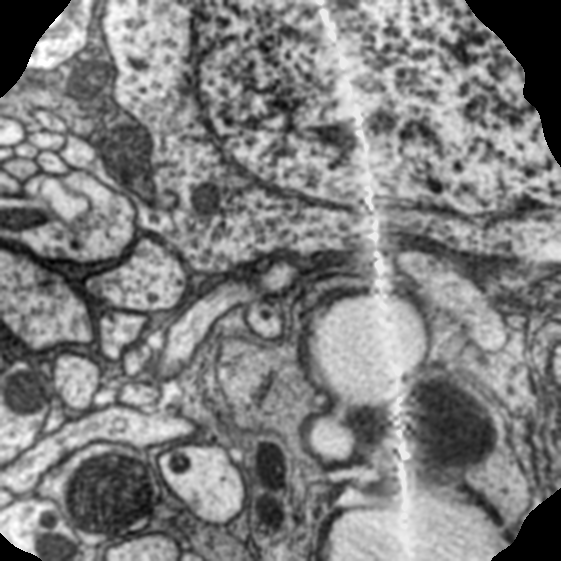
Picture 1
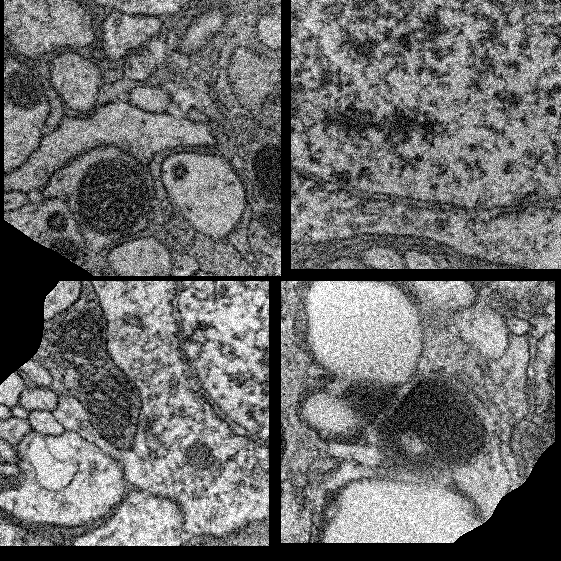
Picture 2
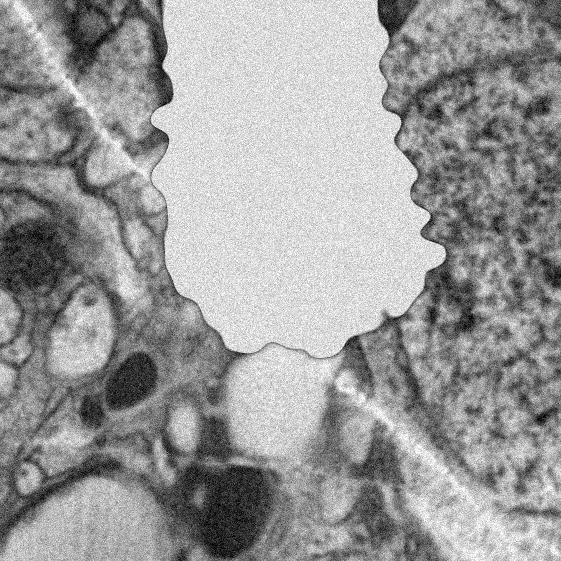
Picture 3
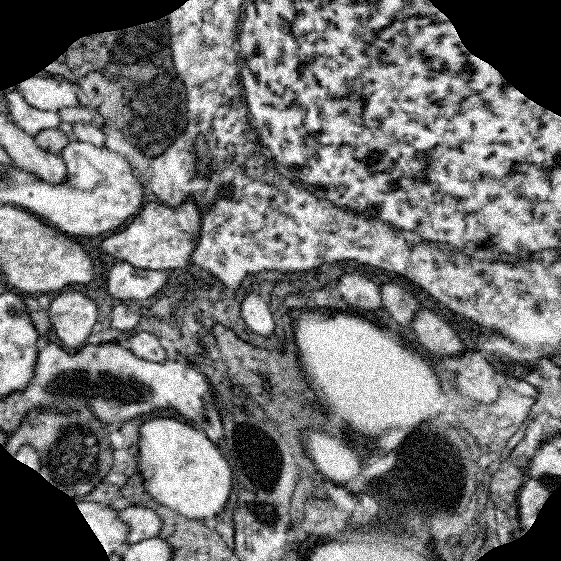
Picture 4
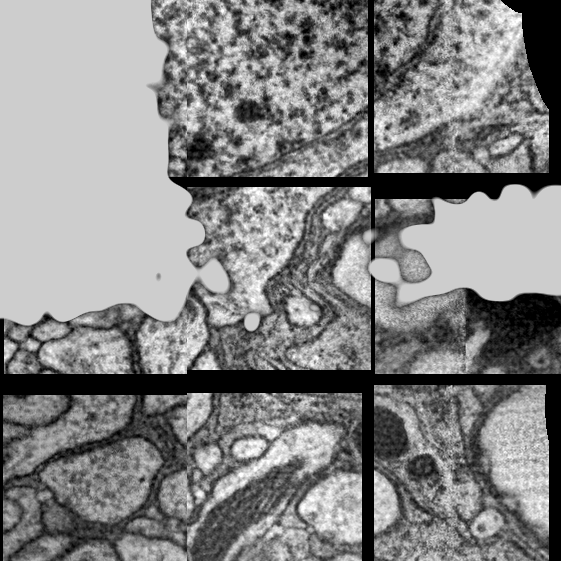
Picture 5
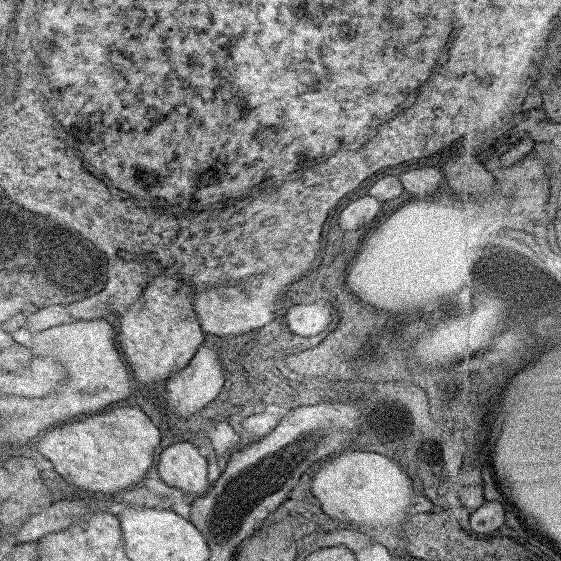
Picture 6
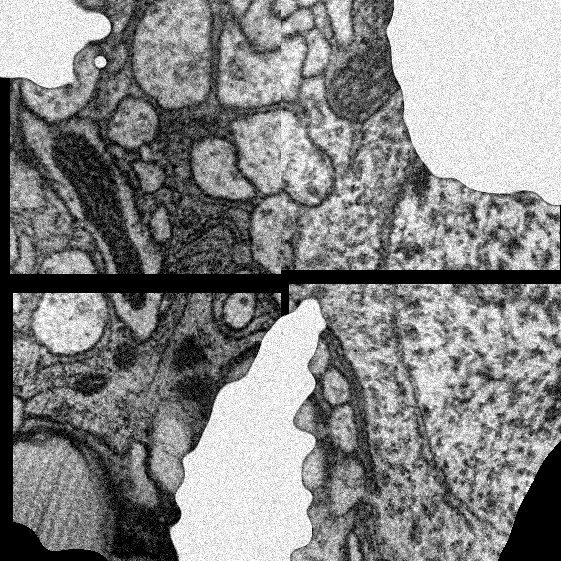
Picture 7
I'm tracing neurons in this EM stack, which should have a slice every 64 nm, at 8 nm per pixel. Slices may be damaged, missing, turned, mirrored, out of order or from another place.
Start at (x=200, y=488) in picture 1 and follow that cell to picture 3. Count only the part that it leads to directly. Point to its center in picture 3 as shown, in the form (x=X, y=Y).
(x=82, y=339)

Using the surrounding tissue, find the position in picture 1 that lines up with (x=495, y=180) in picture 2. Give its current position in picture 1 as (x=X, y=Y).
(x=489, y=188)

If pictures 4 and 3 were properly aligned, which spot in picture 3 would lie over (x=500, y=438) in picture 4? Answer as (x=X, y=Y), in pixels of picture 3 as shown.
(x=305, y=547)

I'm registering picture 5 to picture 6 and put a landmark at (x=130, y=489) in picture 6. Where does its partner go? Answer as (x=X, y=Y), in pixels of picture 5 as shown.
(x=128, y=518)

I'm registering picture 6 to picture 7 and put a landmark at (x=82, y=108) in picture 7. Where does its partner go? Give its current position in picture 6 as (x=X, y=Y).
(x=184, y=519)

